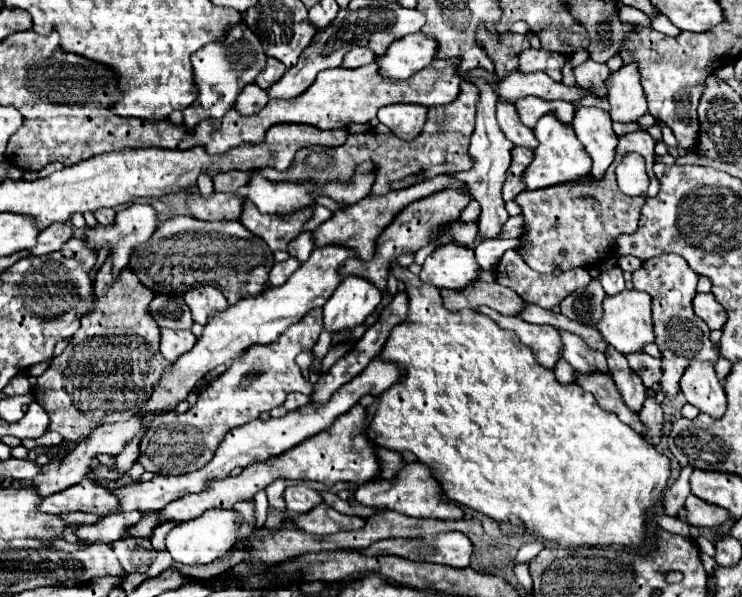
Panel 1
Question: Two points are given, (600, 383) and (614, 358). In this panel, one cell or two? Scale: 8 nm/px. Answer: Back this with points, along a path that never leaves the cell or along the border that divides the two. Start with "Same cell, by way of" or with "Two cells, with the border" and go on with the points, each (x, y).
Two cells, with the border (610, 374), (611, 378), (614, 380), (615, 386), (618, 388), (623, 404), (626, 404), (627, 408), (630, 408), (630, 411), (638, 413)

